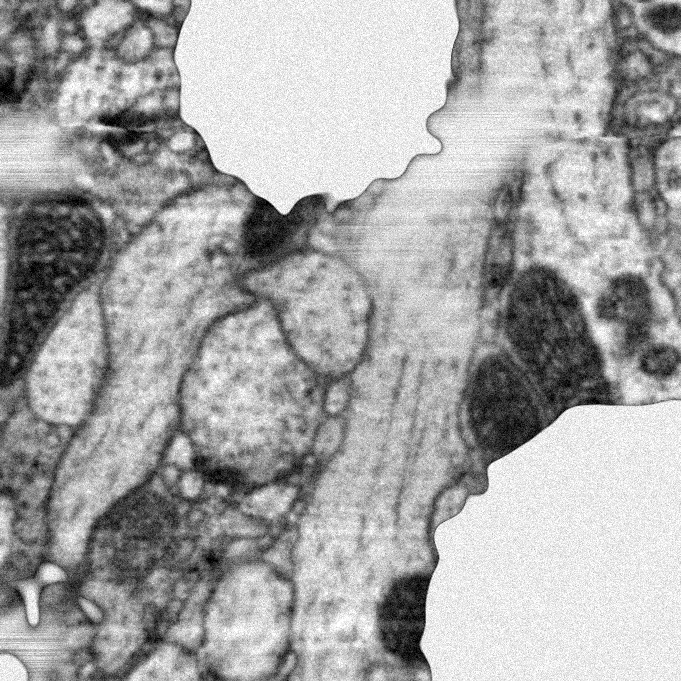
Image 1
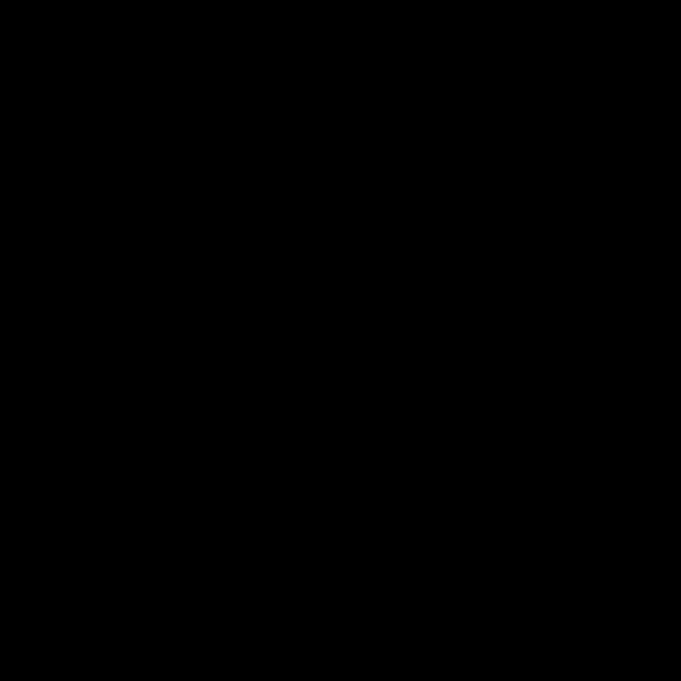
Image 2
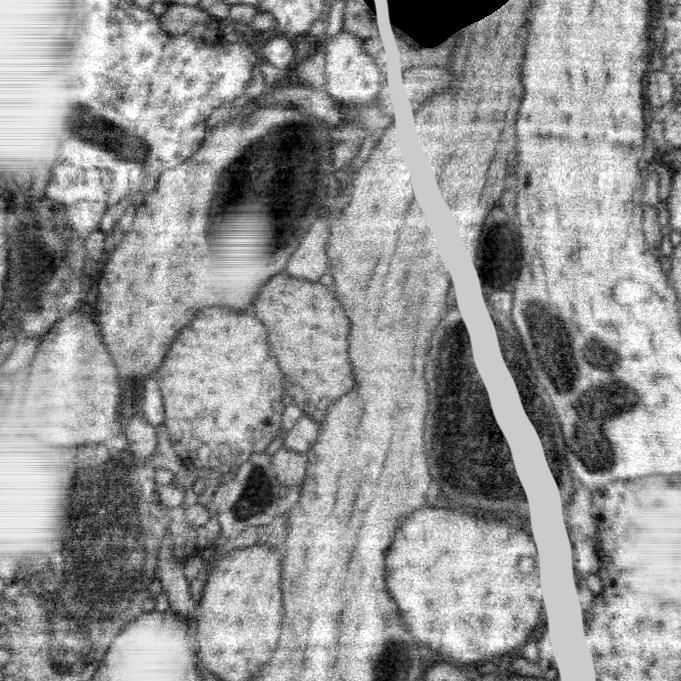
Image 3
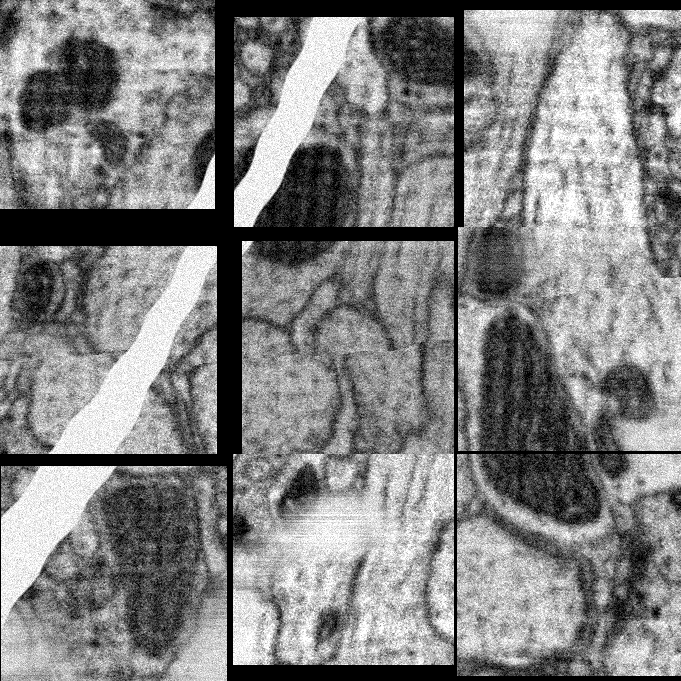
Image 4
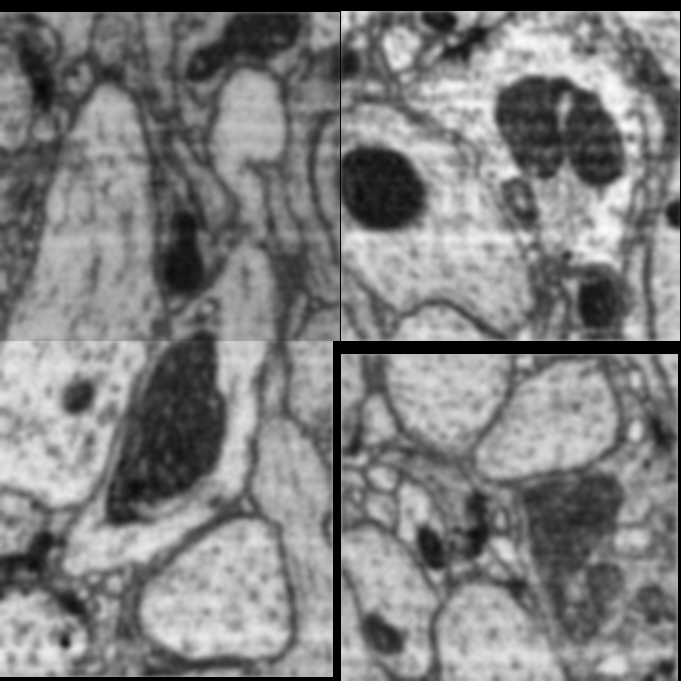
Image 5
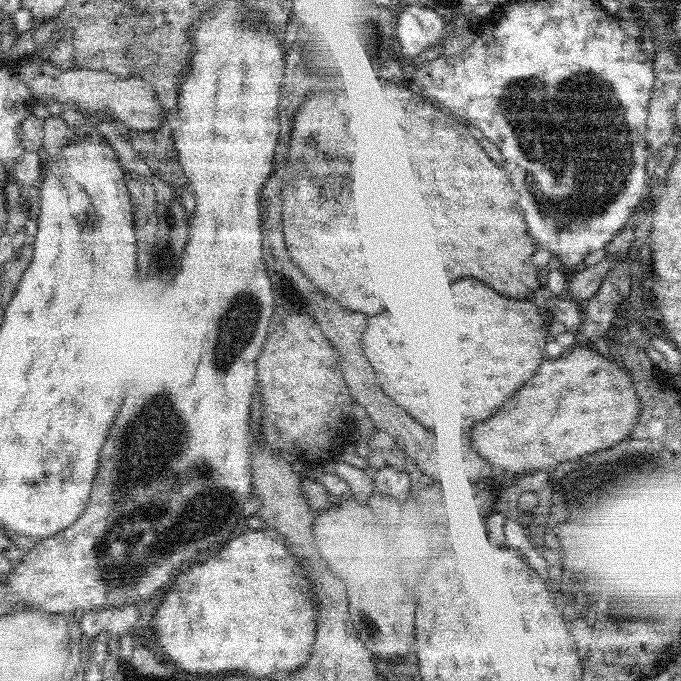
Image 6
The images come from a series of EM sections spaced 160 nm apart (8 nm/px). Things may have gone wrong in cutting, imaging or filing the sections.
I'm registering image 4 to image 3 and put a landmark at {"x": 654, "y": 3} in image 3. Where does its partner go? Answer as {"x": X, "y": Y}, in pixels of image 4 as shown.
{"x": 647, "y": 30}

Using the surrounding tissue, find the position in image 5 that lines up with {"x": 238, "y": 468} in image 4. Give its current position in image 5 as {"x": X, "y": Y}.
{"x": 476, "y": 489}

